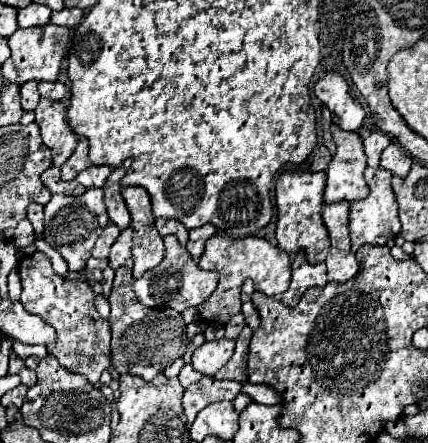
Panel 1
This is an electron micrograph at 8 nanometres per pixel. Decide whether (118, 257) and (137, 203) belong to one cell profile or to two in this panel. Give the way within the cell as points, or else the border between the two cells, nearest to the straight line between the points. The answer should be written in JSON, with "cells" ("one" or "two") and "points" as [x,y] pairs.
{"cells":"two","points":[[130,227],[134,230],[132,239],[132,257],[134,260],[134,266],[131,270]]}

